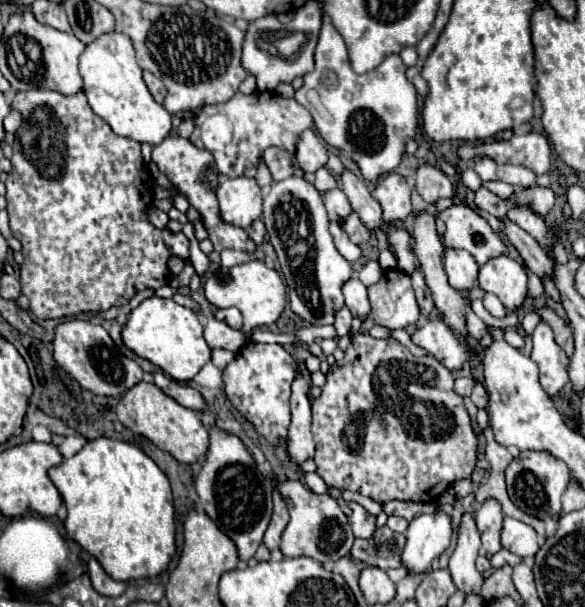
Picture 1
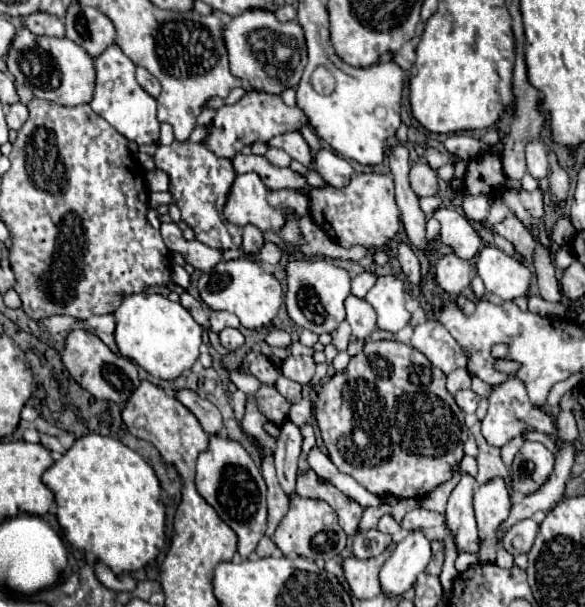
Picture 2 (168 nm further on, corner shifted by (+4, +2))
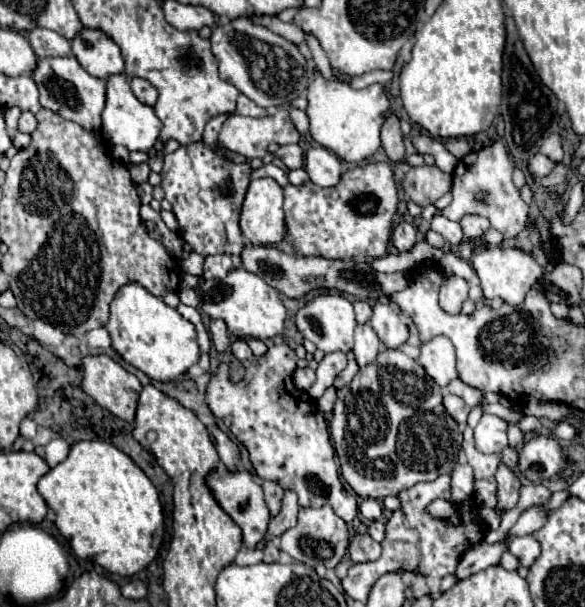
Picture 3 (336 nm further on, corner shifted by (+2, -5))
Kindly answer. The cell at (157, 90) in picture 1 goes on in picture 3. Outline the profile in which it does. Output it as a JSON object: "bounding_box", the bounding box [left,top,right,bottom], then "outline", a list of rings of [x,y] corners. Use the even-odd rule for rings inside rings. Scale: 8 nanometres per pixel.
{"bounding_box":[131,78,157,106],"outline":[[[131,78],[131,88],[133,88],[135,96],[143,104],[153,106],[157,102],[157,90],[155,90],[155,86],[149,80],[145,80],[145,78]]]}

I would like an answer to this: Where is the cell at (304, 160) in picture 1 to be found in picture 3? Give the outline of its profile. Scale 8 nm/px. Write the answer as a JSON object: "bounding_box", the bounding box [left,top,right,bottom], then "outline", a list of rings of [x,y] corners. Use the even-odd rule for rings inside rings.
{"bounding_box":[275,144,305,170],"outline":[[[297,144],[281,146],[275,156],[281,158],[281,162],[283,162],[289,170],[293,170],[293,168],[303,168],[303,156],[305,156],[305,154],[303,154],[301,146],[297,146]]]}

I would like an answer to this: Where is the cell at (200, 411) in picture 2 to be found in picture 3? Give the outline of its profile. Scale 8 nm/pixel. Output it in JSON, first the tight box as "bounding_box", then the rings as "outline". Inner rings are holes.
{"bounding_box":[207,424,239,470],"outline":[[[215,424],[213,426],[207,426],[207,432],[213,438],[213,444],[215,444],[215,448],[219,452],[219,458],[225,464],[225,468],[237,470],[237,464],[239,464],[239,448],[229,440],[229,436],[219,426],[215,426]]]}

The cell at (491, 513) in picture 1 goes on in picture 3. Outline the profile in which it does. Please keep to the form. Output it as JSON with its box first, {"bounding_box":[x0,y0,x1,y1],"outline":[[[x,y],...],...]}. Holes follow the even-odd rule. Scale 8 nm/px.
{"bounding_box":[495,464,521,516],"outline":[[[505,464],[499,466],[497,474],[495,474],[495,480],[497,480],[497,506],[495,506],[495,512],[499,516],[503,516],[507,510],[515,508],[517,506],[517,500],[519,500],[519,486],[521,486],[521,480],[519,476],[515,476],[513,470],[509,470]]]}

